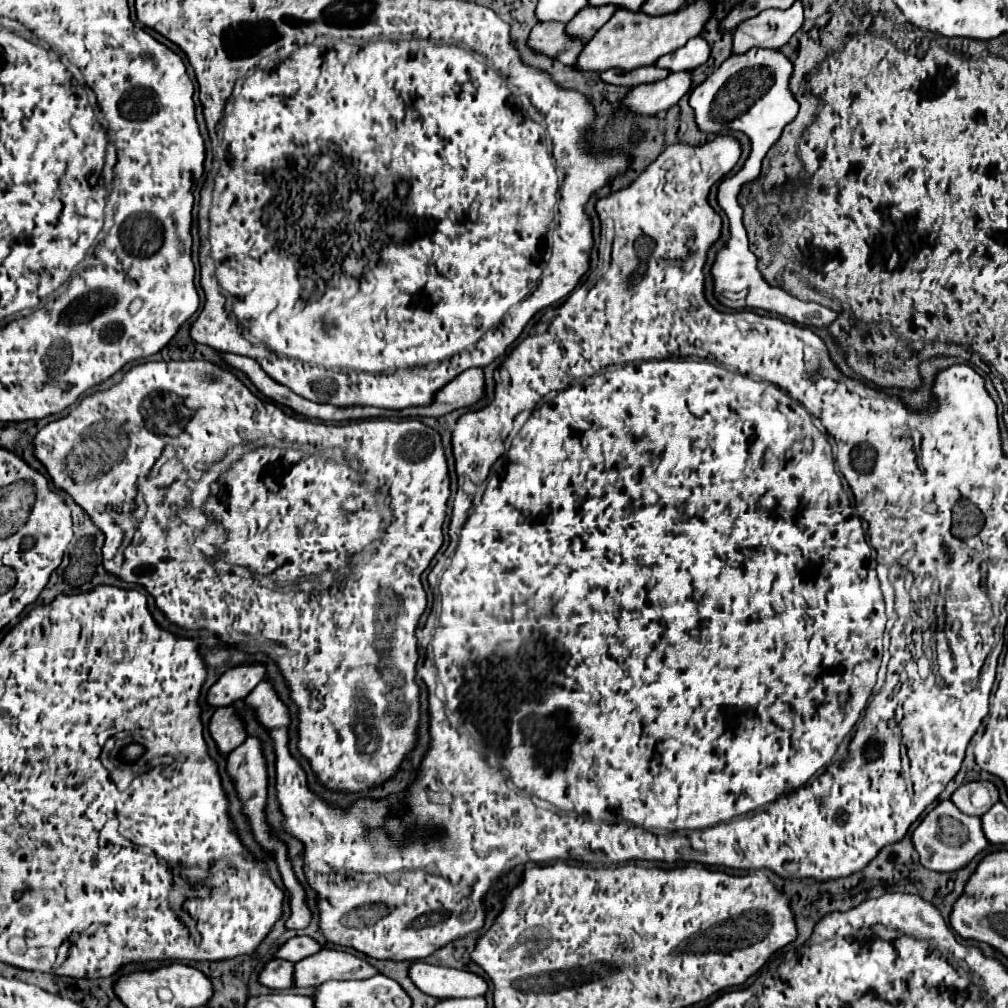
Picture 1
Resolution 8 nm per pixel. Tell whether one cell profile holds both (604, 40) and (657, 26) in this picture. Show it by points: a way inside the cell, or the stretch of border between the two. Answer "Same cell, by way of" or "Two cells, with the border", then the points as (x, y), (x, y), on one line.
Same cell, by way of (644, 34)

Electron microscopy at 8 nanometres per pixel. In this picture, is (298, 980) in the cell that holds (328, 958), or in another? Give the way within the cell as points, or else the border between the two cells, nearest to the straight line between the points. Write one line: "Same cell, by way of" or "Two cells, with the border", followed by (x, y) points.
Same cell, by way of (312, 965)

